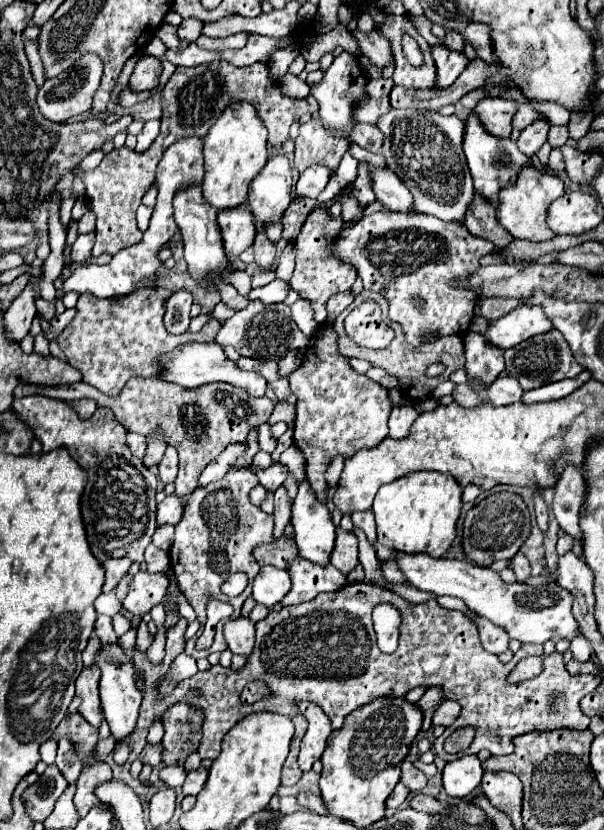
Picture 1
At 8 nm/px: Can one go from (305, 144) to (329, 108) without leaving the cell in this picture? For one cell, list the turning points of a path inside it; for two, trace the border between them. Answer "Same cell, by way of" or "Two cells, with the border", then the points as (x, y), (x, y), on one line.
Two cells, with the border (317, 115), (321, 119), (321, 122), (324, 124), (325, 130), (332, 130), (334, 133), (345, 133), (348, 135)

